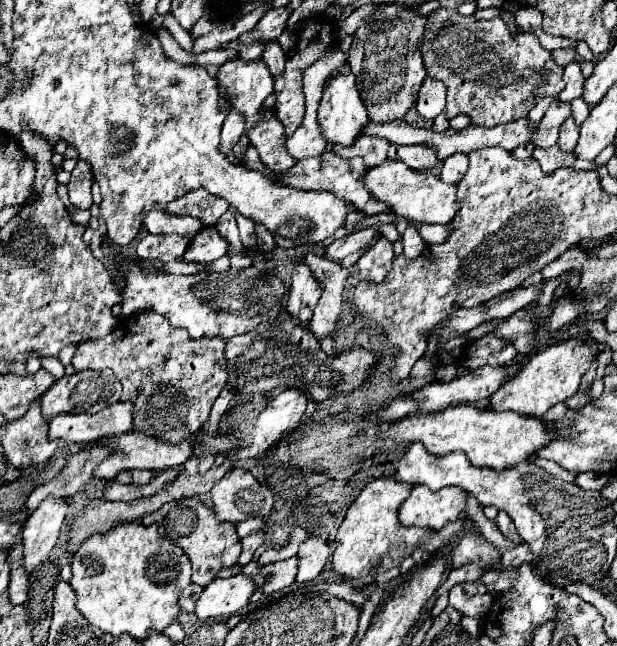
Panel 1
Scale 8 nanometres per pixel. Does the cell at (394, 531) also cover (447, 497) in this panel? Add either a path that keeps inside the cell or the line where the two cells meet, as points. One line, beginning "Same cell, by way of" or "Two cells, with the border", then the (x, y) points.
Two cells, with the border (405, 502), (400, 506), (400, 511), (398, 512), (400, 522), (404, 526), (430, 528), (430, 530), (432, 531)

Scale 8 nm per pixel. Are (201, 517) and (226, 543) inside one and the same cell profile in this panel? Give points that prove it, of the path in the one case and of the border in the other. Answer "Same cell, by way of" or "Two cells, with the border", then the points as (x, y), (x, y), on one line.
Same cell, by way of (212, 534)

